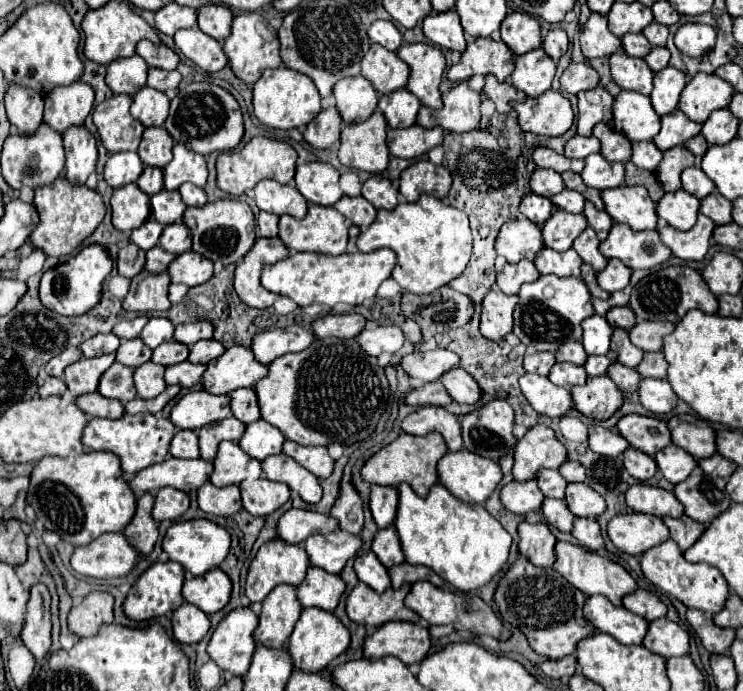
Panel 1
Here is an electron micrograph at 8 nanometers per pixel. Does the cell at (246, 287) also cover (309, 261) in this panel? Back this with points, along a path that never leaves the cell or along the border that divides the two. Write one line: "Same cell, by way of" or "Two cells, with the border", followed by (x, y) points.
Two cells, with the border (278, 295), (269, 292), (261, 284), (261, 274), (266, 265), (273, 265), (281, 260), (285, 260), (287, 256), (290, 256), (290, 253)

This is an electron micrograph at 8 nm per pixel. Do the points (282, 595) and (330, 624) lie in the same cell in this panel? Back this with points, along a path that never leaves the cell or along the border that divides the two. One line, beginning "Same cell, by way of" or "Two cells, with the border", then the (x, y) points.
Two cells, with the border (287, 646), (289, 638), (291, 637), (291, 634), (293, 633), (295, 626), (297, 625), (298, 617), (301, 617), (301, 612), (304, 609)

